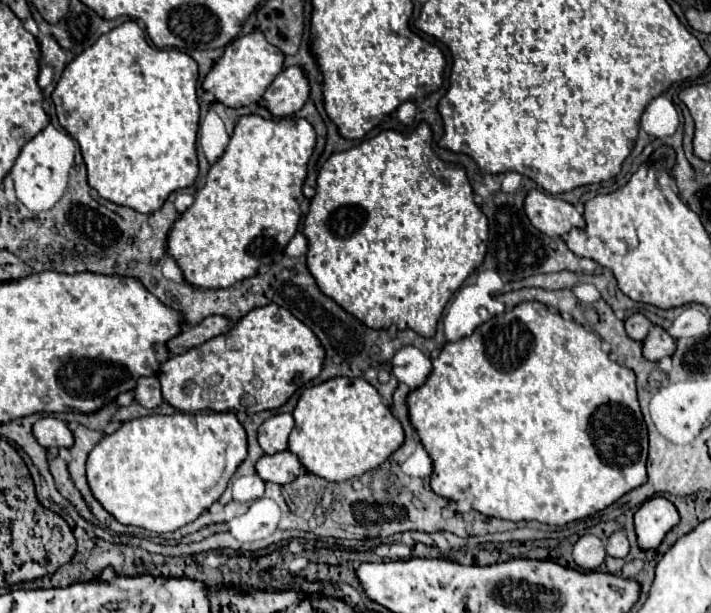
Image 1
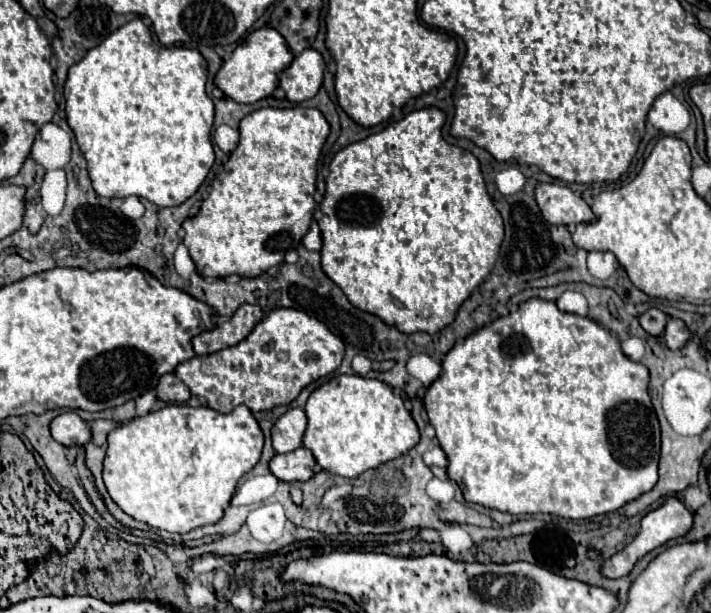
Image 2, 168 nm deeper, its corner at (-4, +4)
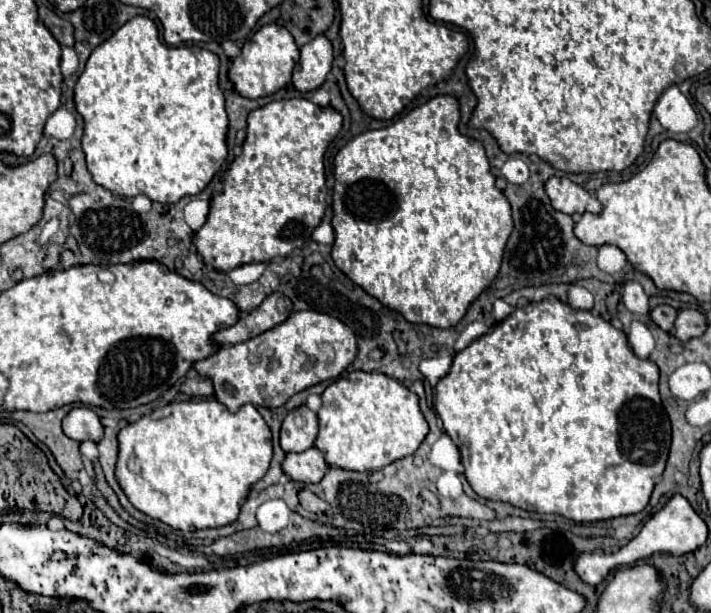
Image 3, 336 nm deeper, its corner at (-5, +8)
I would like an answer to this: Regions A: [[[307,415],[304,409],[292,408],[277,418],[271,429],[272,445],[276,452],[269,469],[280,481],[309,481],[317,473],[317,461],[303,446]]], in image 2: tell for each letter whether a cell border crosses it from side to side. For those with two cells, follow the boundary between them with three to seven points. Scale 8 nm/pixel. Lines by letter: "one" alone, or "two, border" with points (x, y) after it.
A: two, border (303, 446), (289, 451), (276, 454)

